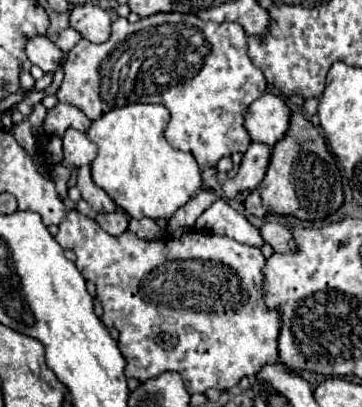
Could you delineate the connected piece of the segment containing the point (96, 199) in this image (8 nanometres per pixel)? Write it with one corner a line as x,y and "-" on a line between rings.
78,167
78,181
76,187
82,193
82,199
96,211
96,213
110,213
116,209
116,203
106,195
104,189
96,187
96,183
90,177
90,167

